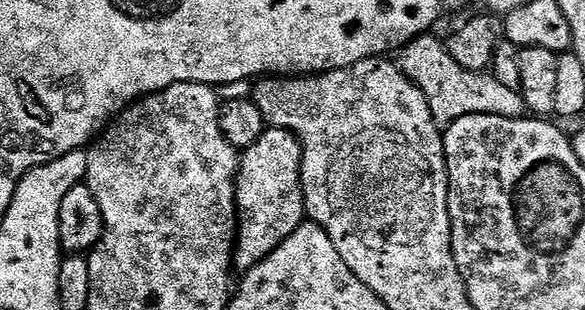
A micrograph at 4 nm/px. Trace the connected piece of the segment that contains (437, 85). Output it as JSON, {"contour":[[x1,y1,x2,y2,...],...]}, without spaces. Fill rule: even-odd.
{"contour":[[421,35,408,42,398,53,400,69,422,91,432,112,433,121,447,127,462,115,485,113,503,117,525,116,524,100,517,90,505,87,492,77,491,72,466,71,449,55,443,40,435,41,432,35]]}

